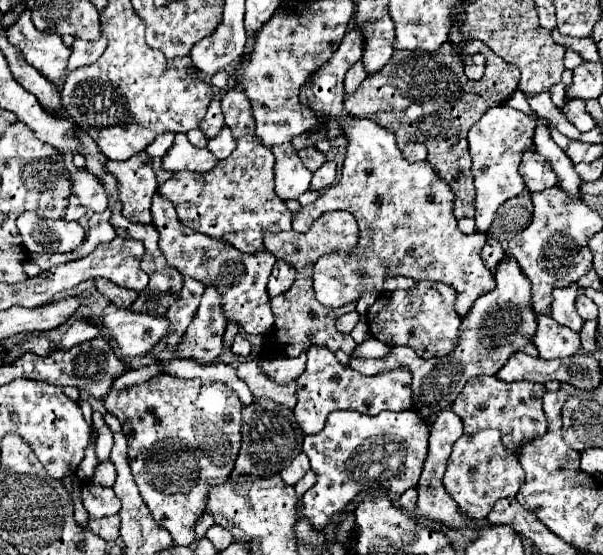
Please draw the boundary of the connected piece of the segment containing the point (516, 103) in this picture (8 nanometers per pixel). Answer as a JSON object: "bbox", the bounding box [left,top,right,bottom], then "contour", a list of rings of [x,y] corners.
{"bbox":[507,90,533,114],"contour":[[[515,90],[515,92],[513,92],[513,96],[507,100],[507,104],[509,104],[511,108],[519,110],[519,112],[527,112],[527,114],[533,114],[533,110],[531,110],[531,106],[529,106],[529,102],[527,102],[525,94],[523,94],[523,92],[519,92],[519,90]]]}

